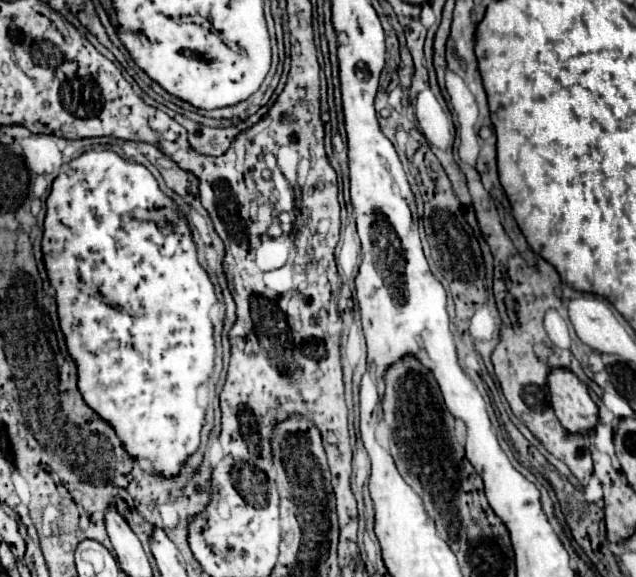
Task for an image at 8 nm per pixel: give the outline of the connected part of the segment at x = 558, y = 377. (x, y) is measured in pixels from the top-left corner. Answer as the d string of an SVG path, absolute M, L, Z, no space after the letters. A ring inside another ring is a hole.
M555 369L549 375L551 403L557 419L569 433L589 435L599 423L599 409L587 387L565 369Z

